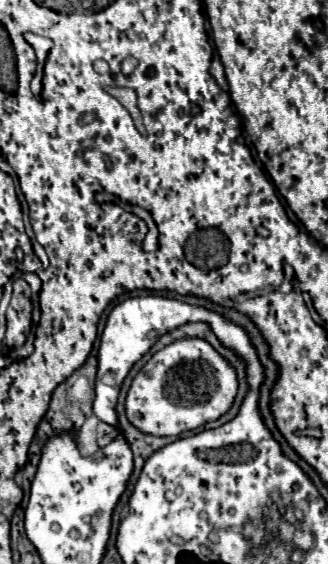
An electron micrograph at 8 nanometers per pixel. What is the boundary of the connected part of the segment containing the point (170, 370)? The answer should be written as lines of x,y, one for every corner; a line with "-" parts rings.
180,338
158,350
136,374
126,396
128,420
146,434
178,436
216,422
226,414
238,394
238,376
204,338

